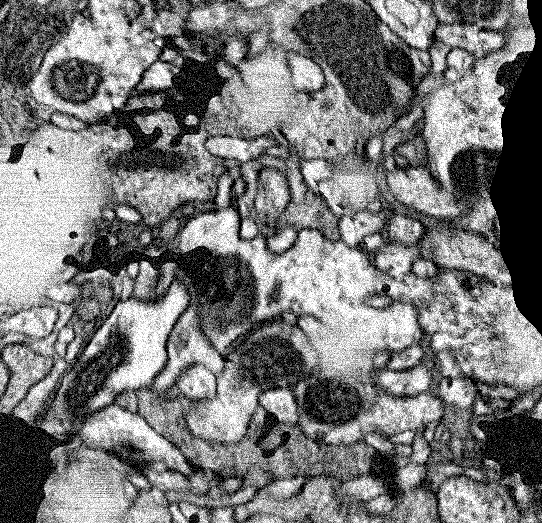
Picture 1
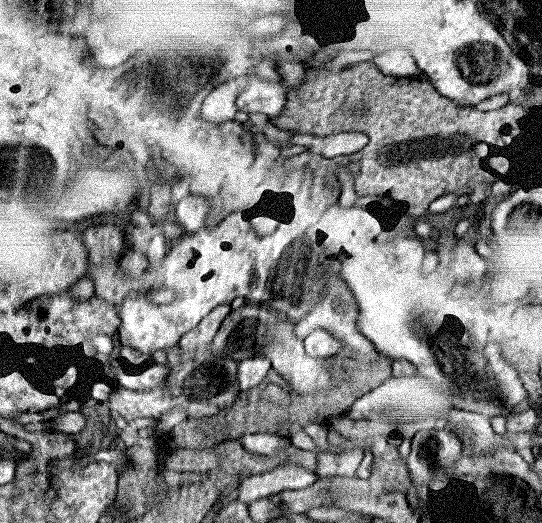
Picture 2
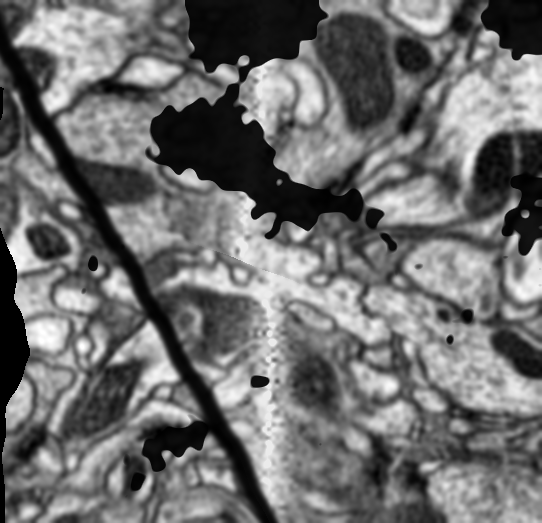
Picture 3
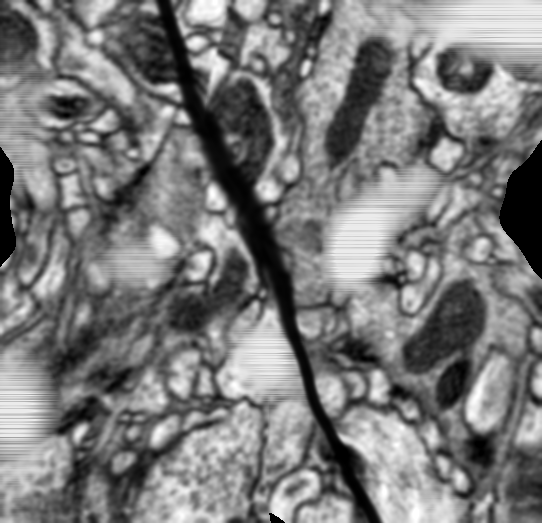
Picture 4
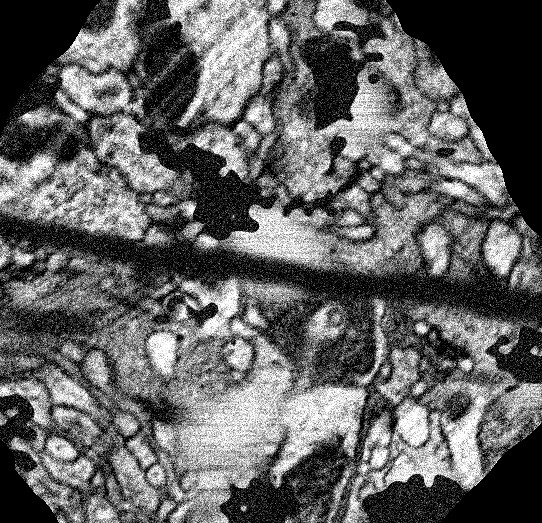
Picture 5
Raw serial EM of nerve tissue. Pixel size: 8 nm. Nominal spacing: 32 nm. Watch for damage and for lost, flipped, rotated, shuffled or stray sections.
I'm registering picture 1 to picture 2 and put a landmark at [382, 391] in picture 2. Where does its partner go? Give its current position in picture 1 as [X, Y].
[149, 433]

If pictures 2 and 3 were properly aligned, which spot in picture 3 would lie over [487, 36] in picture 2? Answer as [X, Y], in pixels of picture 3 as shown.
[21, 43]

